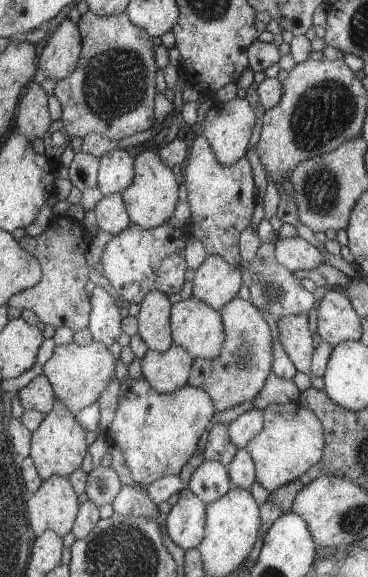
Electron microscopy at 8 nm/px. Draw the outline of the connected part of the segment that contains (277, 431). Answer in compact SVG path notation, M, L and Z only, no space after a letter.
M298 401L269 404L263 409L264 428L246 445L256 468L256 481L274 492L295 481L314 466L324 454L323 424L314 412L304 408Z

